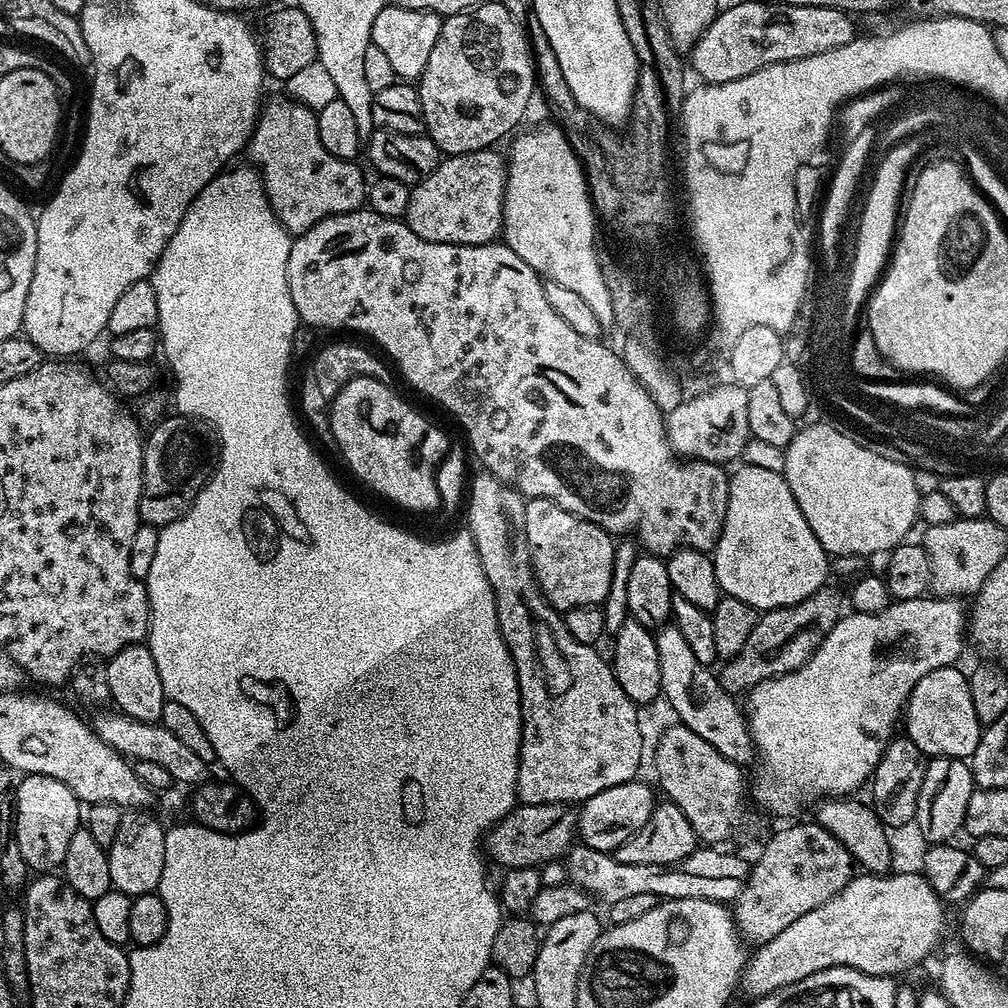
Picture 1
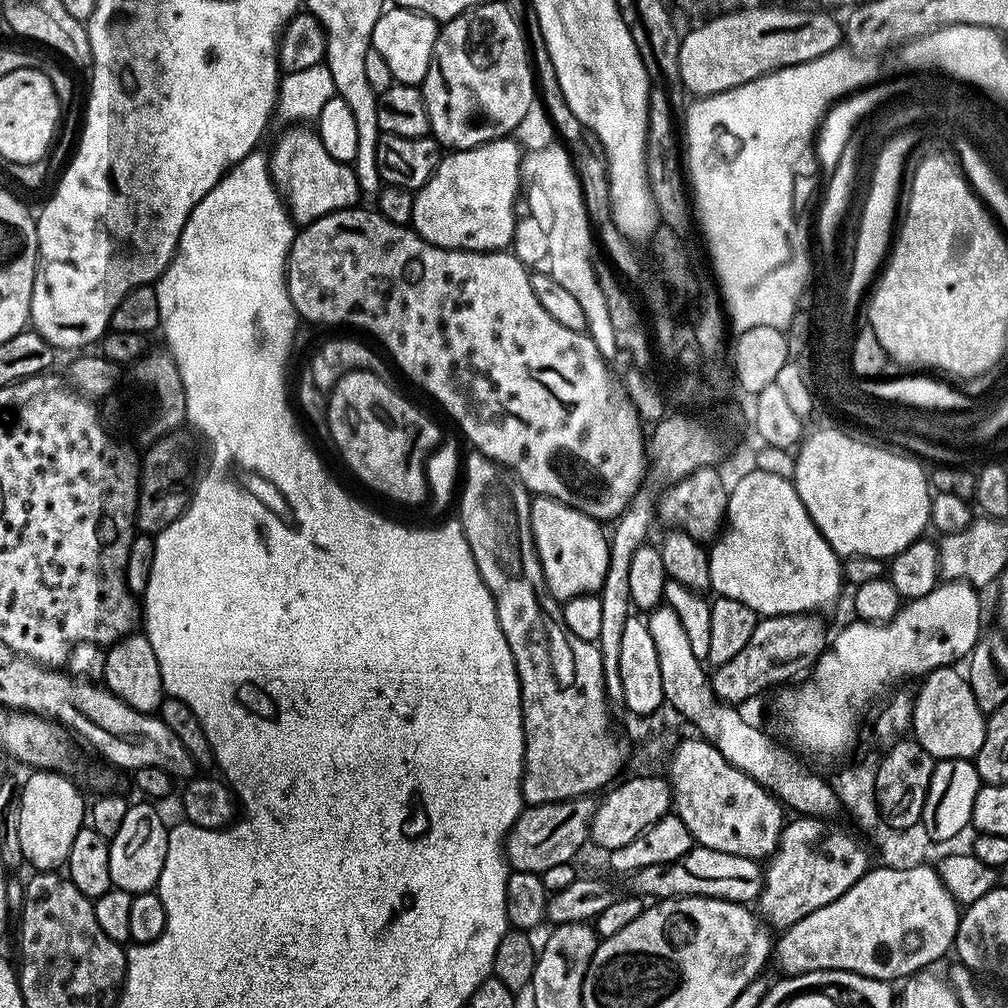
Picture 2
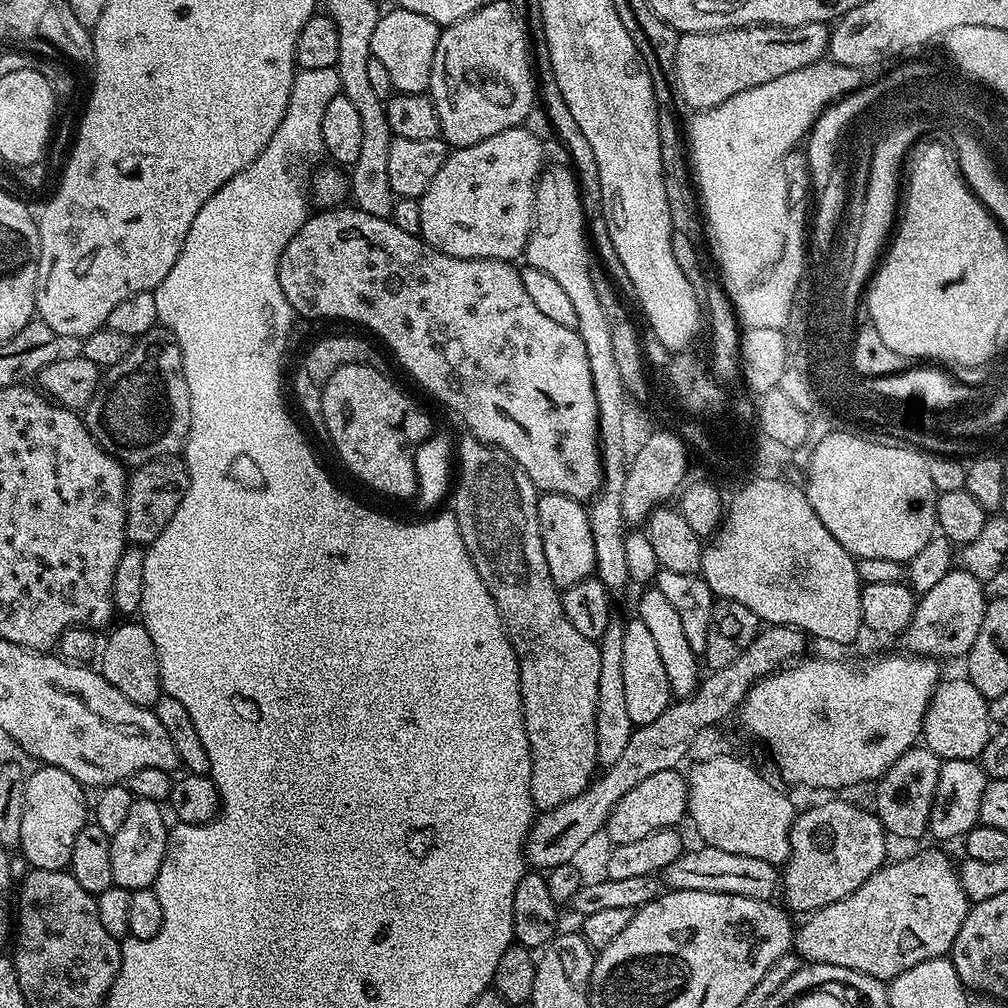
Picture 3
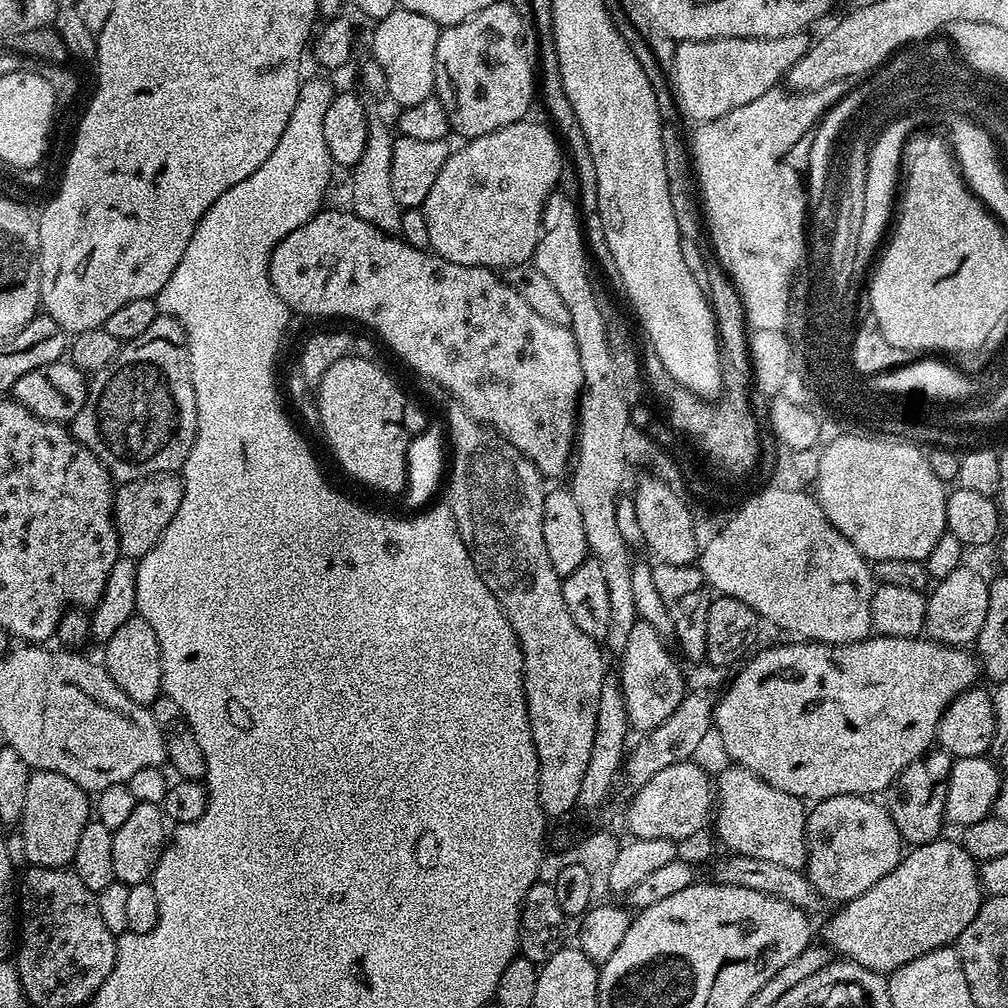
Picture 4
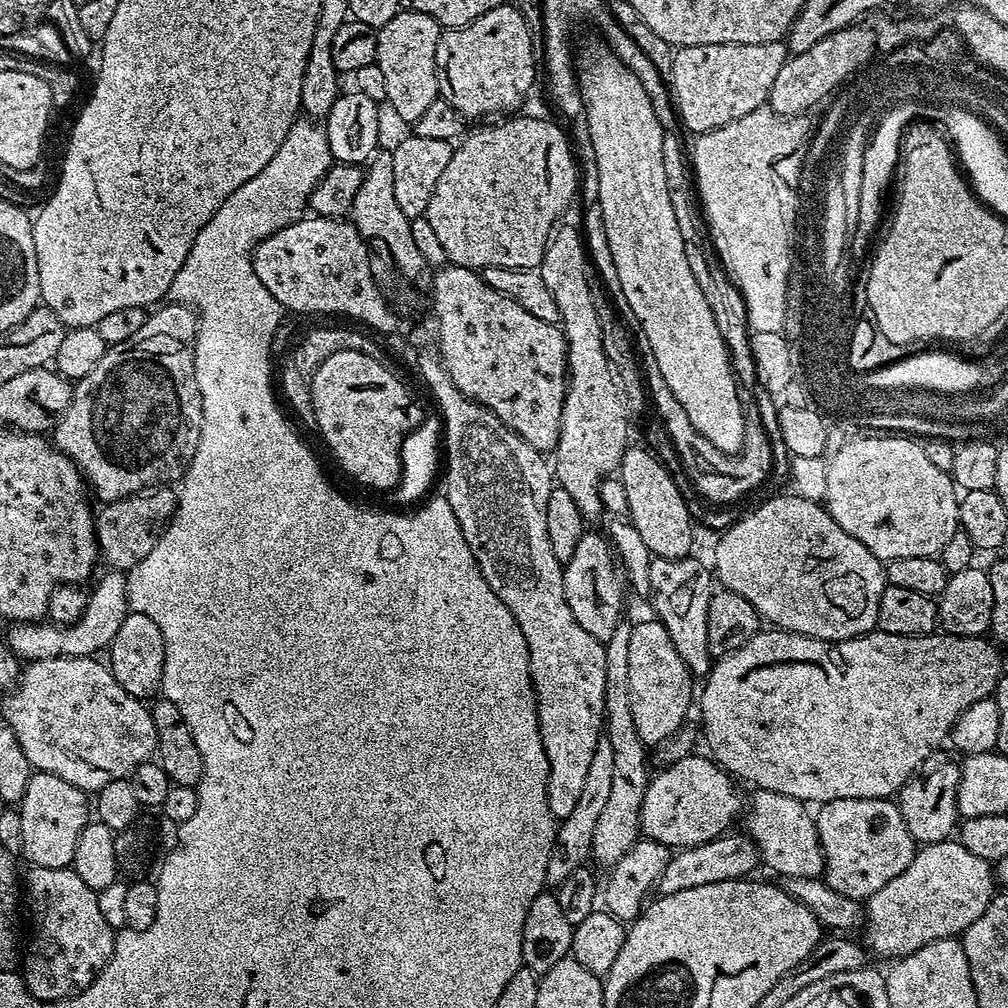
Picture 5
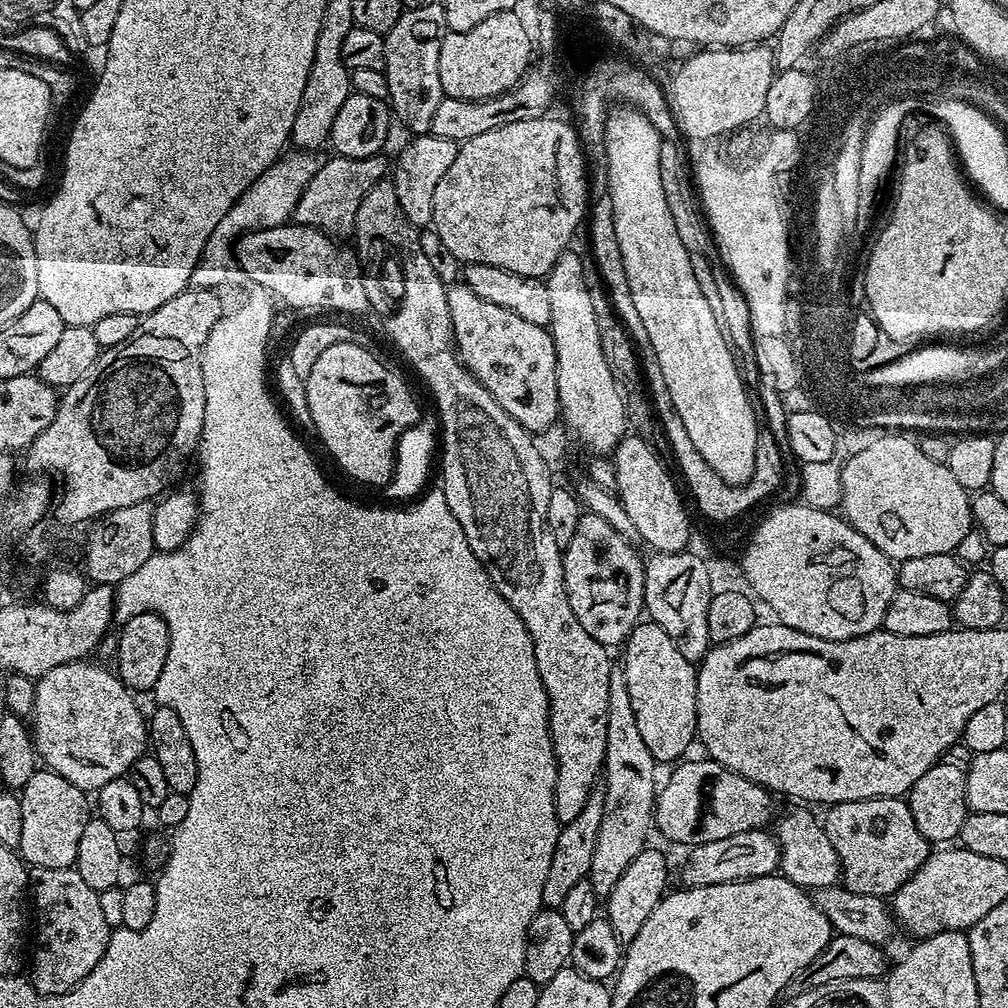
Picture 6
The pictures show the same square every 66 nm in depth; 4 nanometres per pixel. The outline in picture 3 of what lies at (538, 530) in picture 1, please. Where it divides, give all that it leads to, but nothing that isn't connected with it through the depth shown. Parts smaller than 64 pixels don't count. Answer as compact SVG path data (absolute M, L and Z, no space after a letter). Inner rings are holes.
M553 492L543 493L537 499L536 505L542 550L546 554L546 566L550 566L550 578L561 589L589 579L596 570L596 555L594 534L588 521L588 508L579 500Z

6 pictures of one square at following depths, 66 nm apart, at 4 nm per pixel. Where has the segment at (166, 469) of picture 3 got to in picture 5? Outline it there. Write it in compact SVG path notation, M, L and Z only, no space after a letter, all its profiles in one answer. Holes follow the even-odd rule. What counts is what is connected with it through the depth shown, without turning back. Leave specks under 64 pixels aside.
M157 486L143 488L142 491L135 492L133 496L107 501L101 507L104 509L101 512L99 509L96 516L96 539L100 543L100 555L103 563L108 563L107 567L112 570L127 570L138 566L138 562L142 562L142 558L146 558L146 554L150 554L150 550L154 550L158 538L171 521L172 513L176 510L177 499L177 493L171 487Z

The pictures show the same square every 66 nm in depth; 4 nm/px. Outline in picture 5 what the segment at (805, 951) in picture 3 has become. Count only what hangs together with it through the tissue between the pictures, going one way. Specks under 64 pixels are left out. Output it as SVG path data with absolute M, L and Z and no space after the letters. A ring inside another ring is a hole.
M949 838L917 847L910 866L906 866L906 870L902 870L898 878L886 882L886 886L882 886L878 894L874 894L866 901L866 915L862 920L863 943L869 953L877 952L880 956L899 958L914 954L914 950L930 942L959 937L978 918L982 918L982 910L990 906L997 891L993 865L970 854L970 850L966 850L966 846L962 846L959 839Z

